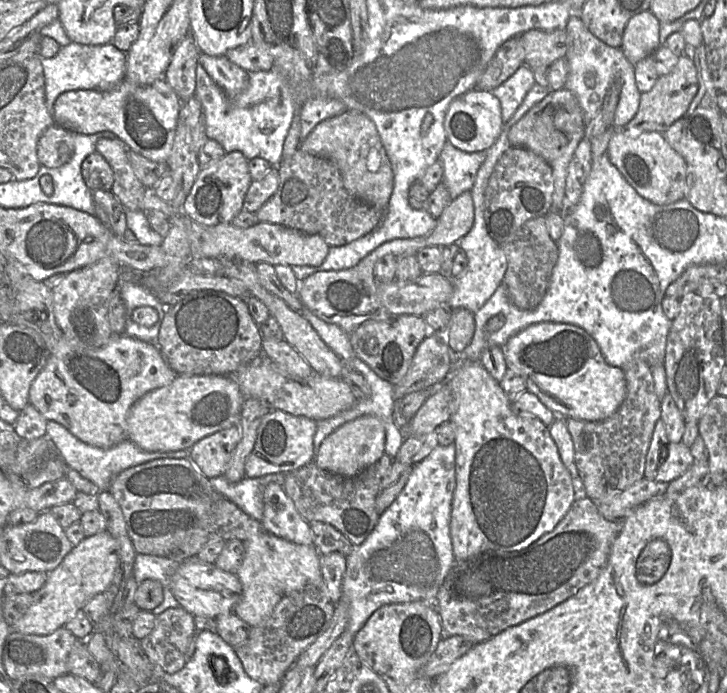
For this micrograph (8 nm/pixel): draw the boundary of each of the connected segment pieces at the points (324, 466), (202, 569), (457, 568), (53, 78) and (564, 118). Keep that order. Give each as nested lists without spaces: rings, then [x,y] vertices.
[[[364,415],[346,422],[328,435],[315,456],[315,464],[322,470],[343,477],[354,477],[376,462],[385,450],[385,427],[372,415]]]
[[[196,557],[185,559],[172,575],[171,591],[180,606],[193,616],[216,618],[233,612],[242,596],[242,585],[236,574],[225,572],[214,563]]]
[[[578,497],[560,522],[528,547],[512,552],[483,551],[465,560],[455,559],[435,598],[442,638],[460,635],[476,645],[564,602],[599,576],[620,529],[620,521],[607,520],[591,499]]]
[[[70,41],[68,45],[60,47],[54,57],[41,57],[41,65],[45,80],[46,108],[53,117],[54,104],[64,92],[72,90],[108,91],[116,87],[124,79],[126,53],[117,49],[113,43],[94,46]]]
[[[566,88],[552,90],[533,106],[508,132],[511,147],[524,147],[544,158],[551,166],[554,179],[552,211],[560,211],[565,194],[568,166],[579,142],[584,138],[586,123],[577,97]]]

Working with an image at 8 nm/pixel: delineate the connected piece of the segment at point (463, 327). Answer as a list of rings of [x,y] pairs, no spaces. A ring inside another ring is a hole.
[[[466,309],[452,310],[452,316],[445,331],[445,341],[453,353],[459,356],[470,344],[475,332],[474,314]]]

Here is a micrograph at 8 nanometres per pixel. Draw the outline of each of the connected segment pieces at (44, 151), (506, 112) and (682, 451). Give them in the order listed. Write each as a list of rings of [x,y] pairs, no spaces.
[[[57,124],[47,128],[37,144],[41,166],[54,169],[68,163],[74,153],[74,134]]]
[[[523,63],[506,81],[490,91],[500,101],[504,123],[510,120],[535,83],[532,69]]]
[[[682,442],[669,443],[666,458],[660,463],[654,480],[670,483],[681,476],[694,462],[691,450]]]

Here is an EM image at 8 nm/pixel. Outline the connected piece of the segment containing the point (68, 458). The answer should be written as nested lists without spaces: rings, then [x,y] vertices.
[[[50,420],[47,422],[46,436],[54,442],[68,468],[77,471],[83,478],[91,481],[96,491],[108,491],[112,480],[122,471],[130,467],[155,459],[182,459],[189,457],[189,450],[148,452],[138,447],[130,440],[124,440],[108,449],[94,447],[79,440],[61,424]]]

